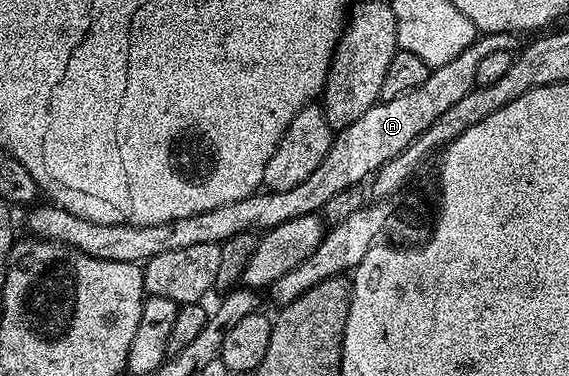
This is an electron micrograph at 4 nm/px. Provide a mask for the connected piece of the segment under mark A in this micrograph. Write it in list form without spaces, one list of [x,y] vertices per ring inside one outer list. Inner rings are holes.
[[[497,32],[496,34],[480,33],[469,48],[465,48],[459,56],[454,56],[447,64],[432,69],[429,80],[418,88],[409,88],[401,96],[388,102],[377,101],[363,116],[359,116],[353,124],[338,131],[331,139],[329,152],[325,152],[325,160],[313,168],[309,180],[301,180],[297,188],[288,190],[272,190],[256,192],[247,198],[242,198],[229,204],[221,204],[221,208],[209,208],[209,212],[197,212],[193,216],[185,216],[181,220],[173,220],[165,224],[149,224],[148,226],[130,226],[129,224],[97,224],[93,220],[85,220],[81,216],[73,216],[65,208],[54,204],[39,206],[35,204],[26,211],[28,235],[43,238],[47,242],[56,242],[81,250],[99,260],[117,260],[121,264],[144,264],[163,252],[176,251],[179,248],[192,247],[195,244],[215,244],[226,238],[248,232],[266,232],[277,224],[285,224],[285,220],[293,220],[297,216],[319,214],[323,205],[337,192],[343,192],[356,187],[380,170],[385,163],[393,160],[437,116],[441,116],[457,100],[463,99],[470,90],[474,90],[477,67],[485,56],[493,52],[518,51],[521,46],[519,34],[513,32]]]

